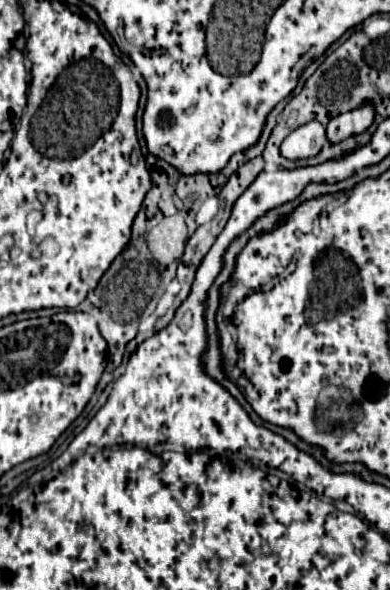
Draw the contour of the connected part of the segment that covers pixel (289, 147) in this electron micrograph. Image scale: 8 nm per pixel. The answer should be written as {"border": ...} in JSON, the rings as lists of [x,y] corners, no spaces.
{"border":[[[310,120],[286,136],[286,140],[280,146],[280,152],[282,156],[296,160],[296,158],[314,156],[324,144],[326,144],[324,126],[316,120]]]}

